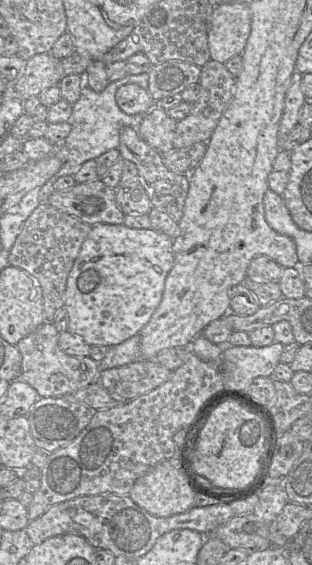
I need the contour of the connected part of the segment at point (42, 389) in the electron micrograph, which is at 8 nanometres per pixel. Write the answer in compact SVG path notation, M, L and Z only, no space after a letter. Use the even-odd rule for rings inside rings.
M45 322L16 344L21 353L20 379L35 388L40 398L71 395L97 381L98 362L65 353L58 345L59 334L54 323Z

